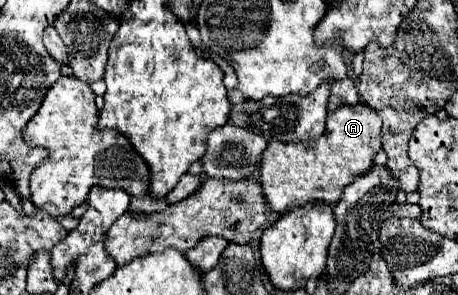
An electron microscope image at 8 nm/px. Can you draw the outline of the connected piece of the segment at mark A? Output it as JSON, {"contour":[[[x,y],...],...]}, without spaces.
{"contour":[[[342,105],[340,109],[328,113],[326,131],[320,139],[310,143],[280,143],[270,141],[262,153],[260,163],[260,183],[262,193],[276,213],[286,213],[294,207],[304,207],[306,203],[326,203],[336,205],[340,193],[346,185],[354,181],[360,173],[366,173],[374,165],[374,157],[382,147],[382,121],[368,105]]]}

